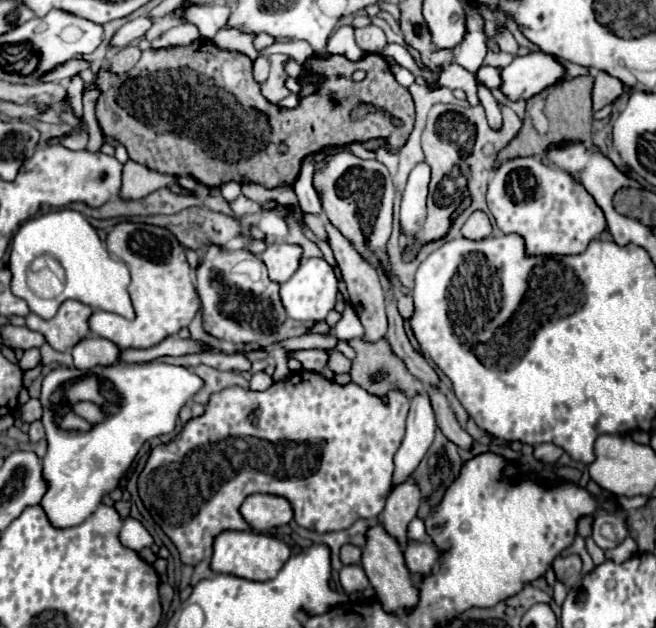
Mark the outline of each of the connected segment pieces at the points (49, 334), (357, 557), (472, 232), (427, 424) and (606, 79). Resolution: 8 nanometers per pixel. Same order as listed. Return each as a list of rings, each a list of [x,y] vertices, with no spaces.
[[[64,301],[52,319],[40,319],[34,313],[26,315],[26,327],[46,337],[48,345],[56,351],[68,351],[80,341],[88,329],[88,317],[92,309],[80,301]]]
[[[344,545],[344,549],[340,551],[340,559],[344,565],[358,565],[362,561],[362,549],[354,545]]]
[[[474,211],[474,213],[468,217],[468,221],[464,223],[462,235],[464,235],[466,239],[472,239],[472,241],[490,237],[490,235],[492,235],[492,225],[490,225],[488,215],[482,213],[482,211]]]
[[[418,393],[410,399],[406,435],[398,453],[394,455],[394,475],[390,489],[394,489],[400,483],[406,483],[412,477],[412,473],[424,459],[426,451],[430,449],[434,433],[436,433],[436,419],[430,397],[428,393]]]
[[[596,71],[594,73],[594,91],[592,91],[592,109],[600,111],[604,105],[614,103],[618,97],[622,95],[622,81],[618,81],[616,77],[604,73],[604,71]]]

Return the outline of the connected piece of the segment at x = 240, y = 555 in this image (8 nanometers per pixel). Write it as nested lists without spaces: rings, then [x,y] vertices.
[[[222,531],[214,539],[212,549],[214,553],[210,559],[210,569],[214,573],[236,575],[236,577],[250,579],[250,581],[268,581],[276,577],[280,567],[290,557],[290,547],[284,541],[264,535],[264,533],[254,533],[254,531]]]

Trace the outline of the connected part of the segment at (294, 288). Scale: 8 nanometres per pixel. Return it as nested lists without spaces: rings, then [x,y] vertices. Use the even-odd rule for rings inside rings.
[[[302,259],[296,273],[280,285],[280,299],[288,317],[298,321],[320,321],[334,309],[338,295],[338,279],[324,259]]]

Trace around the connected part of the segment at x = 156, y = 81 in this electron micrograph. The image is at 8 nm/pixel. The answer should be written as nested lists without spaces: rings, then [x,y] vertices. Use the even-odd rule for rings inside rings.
[[[208,39],[180,49],[146,49],[134,69],[126,73],[112,73],[108,65],[100,67],[94,79],[100,91],[96,119],[106,137],[118,139],[128,149],[132,161],[166,175],[190,175],[210,189],[228,181],[260,183],[266,189],[292,187],[298,179],[302,159],[326,147],[366,143],[370,139],[382,139],[390,153],[398,153],[404,147],[414,129],[414,103],[408,89],[394,79],[382,55],[370,53],[356,63],[340,55],[330,55],[328,59],[312,57],[306,67],[310,73],[324,75],[324,81],[312,83],[306,77],[300,79],[300,105],[296,109],[280,109],[260,95],[260,85],[252,77],[252,61],[244,53],[218,49]],[[358,69],[368,73],[360,83],[352,81],[352,73]],[[394,119],[400,121],[398,127],[392,123]],[[280,143],[288,145],[286,153],[278,153]]]

